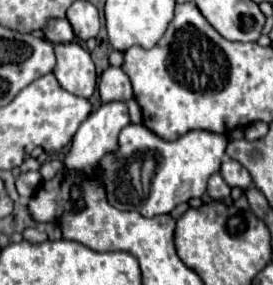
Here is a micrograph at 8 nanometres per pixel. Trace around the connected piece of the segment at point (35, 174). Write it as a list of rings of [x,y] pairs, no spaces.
[[[29,171],[29,173],[21,173],[17,179],[17,191],[21,197],[29,199],[37,187],[41,185],[41,173],[39,171]]]

